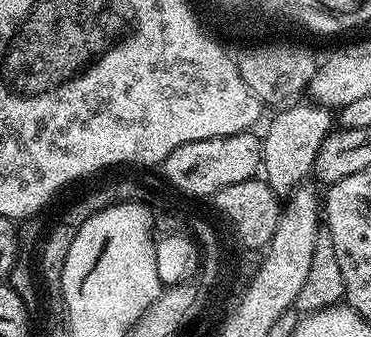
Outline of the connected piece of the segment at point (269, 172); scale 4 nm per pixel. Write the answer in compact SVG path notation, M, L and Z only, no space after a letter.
M316 103L308 104L290 104L285 107L290 107L290 109L283 110L270 123L269 130L263 133L261 146L263 179L269 184L271 191L281 199L288 198L289 194L304 182L301 180L313 173L313 163L317 158L317 151L335 125L335 117L330 110Z

